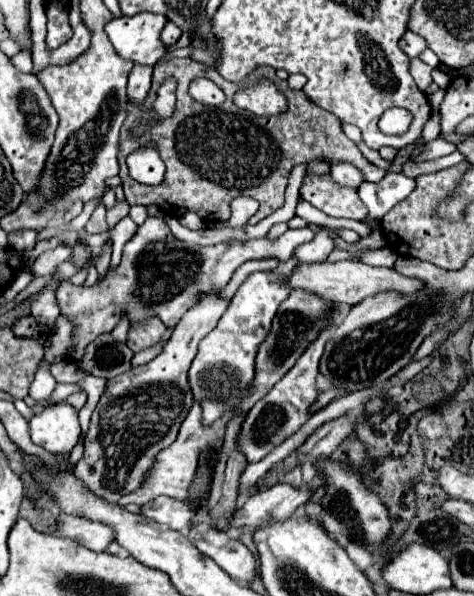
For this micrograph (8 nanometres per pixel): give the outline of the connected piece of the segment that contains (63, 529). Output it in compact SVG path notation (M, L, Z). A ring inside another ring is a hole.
M60 514L56 520L56 532L64 538L72 538L92 552L102 552L110 542L114 542L114 532L108 526L78 516Z

